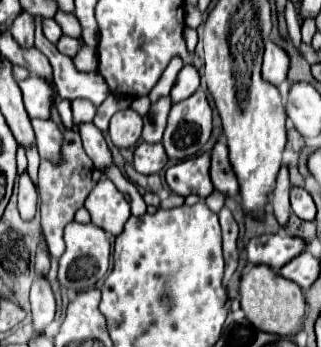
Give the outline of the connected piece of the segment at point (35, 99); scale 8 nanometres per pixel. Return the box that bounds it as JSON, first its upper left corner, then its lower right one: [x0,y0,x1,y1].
[19,78,53,118]

